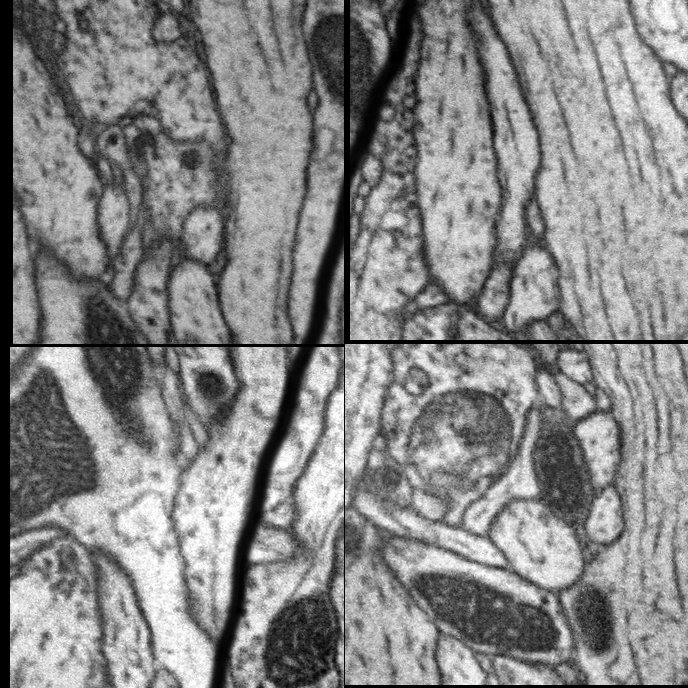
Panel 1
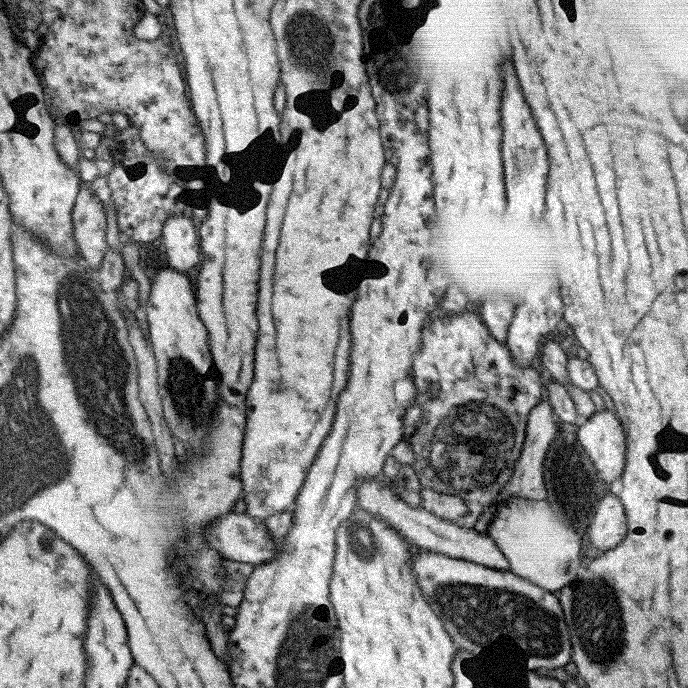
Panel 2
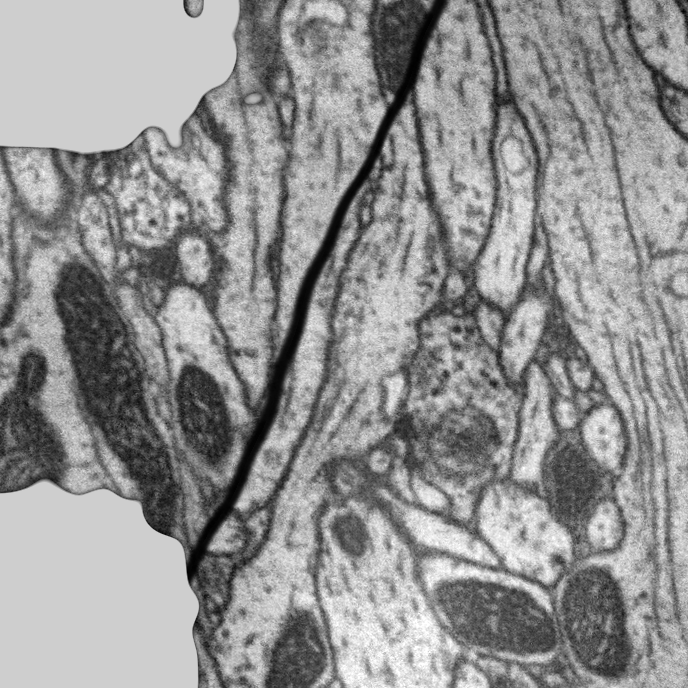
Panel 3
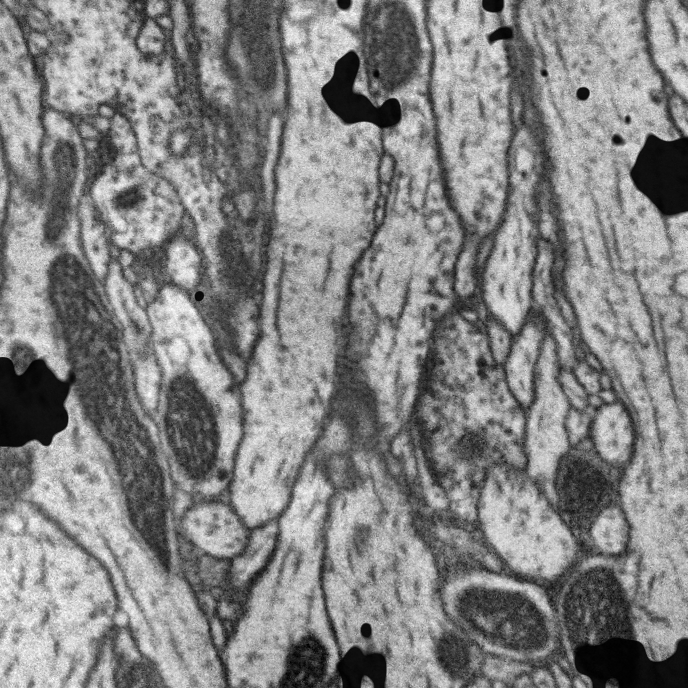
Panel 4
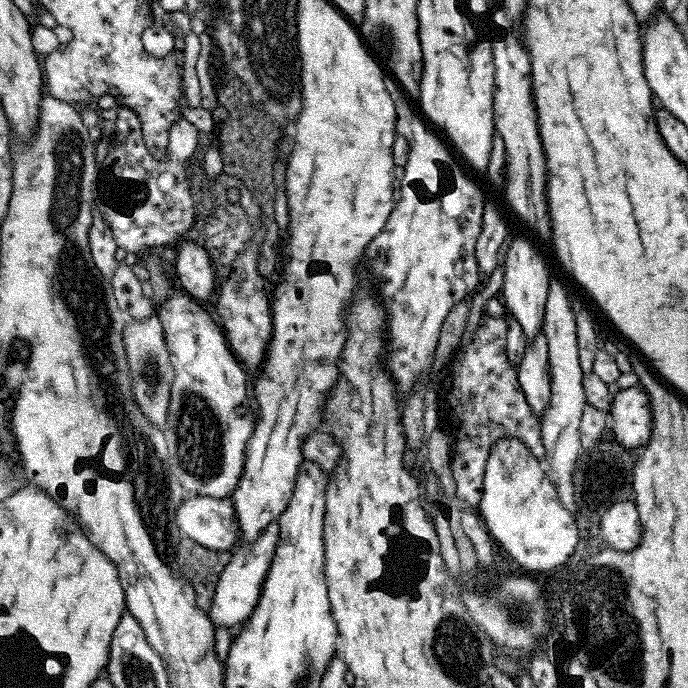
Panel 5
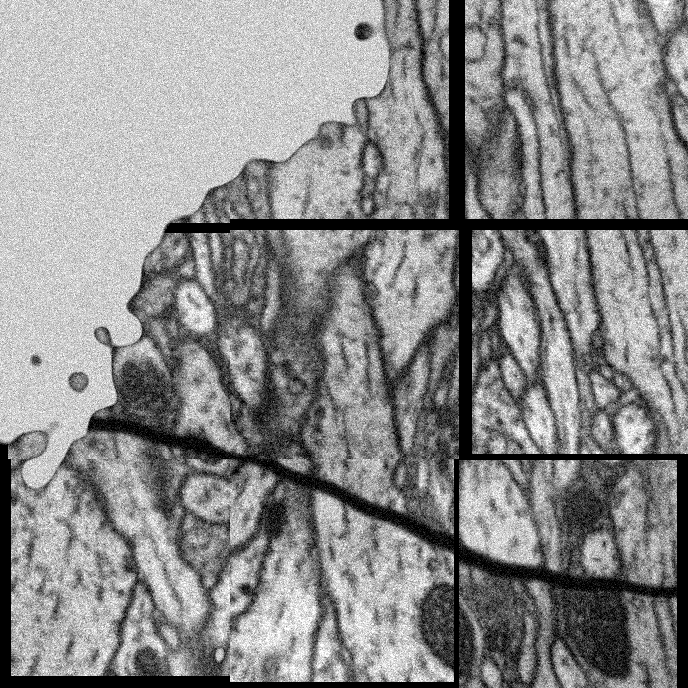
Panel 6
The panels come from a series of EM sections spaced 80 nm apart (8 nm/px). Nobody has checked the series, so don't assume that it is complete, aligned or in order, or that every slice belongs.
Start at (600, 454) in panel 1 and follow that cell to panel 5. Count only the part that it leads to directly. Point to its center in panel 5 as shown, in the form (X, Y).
(630, 410)

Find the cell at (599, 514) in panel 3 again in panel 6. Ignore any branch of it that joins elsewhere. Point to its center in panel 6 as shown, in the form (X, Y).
(600, 560)

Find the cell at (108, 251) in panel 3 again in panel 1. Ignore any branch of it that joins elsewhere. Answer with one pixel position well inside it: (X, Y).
(115, 207)

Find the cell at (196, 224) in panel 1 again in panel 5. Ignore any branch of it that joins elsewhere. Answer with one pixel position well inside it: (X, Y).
(192, 269)

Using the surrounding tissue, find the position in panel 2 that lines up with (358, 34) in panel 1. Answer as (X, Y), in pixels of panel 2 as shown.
(332, 32)

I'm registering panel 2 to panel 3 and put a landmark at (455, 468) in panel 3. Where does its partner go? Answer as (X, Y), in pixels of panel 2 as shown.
(463, 471)

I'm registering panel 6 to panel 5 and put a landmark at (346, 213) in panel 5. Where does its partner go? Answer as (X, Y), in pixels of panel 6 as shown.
(330, 236)

